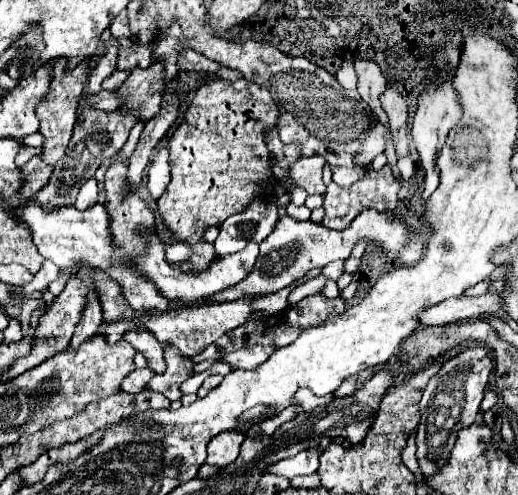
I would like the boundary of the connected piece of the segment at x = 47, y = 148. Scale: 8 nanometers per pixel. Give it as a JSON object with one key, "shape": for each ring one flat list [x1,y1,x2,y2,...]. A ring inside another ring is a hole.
{"shape":[[56,60,54,64,54,72,52,72,52,82,50,82,50,94,46,94,46,98,42,100,42,104,38,106,36,110,36,116,40,120,40,134,44,136,44,142,42,142,42,152,40,152,40,158,48,164,48,166,54,166,64,154,66,154,66,148,68,148,68,142,72,138,72,130,74,130,74,122,76,122,76,108,78,108,78,98,80,94,84,94,84,86,88,82,88,68,90,64,84,62,84,70,66,70,64,66,66,62,64,60]]}

